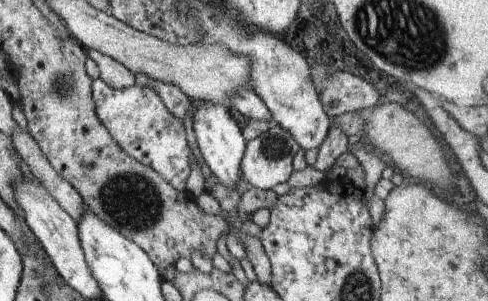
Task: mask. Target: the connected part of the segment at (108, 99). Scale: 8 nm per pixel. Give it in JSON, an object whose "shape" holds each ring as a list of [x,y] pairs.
{"shape":[[[99,78],[92,82],[92,97],[98,120],[113,140],[131,158],[161,174],[175,190],[185,191],[194,155],[187,141],[183,120],[165,108],[159,95],[150,87],[139,84],[125,90],[115,90]]]}

